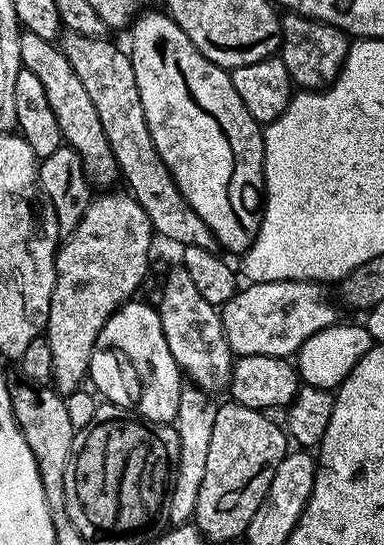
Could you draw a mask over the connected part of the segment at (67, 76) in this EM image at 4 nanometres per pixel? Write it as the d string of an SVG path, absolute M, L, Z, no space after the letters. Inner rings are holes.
M23 30L20 37L20 61L25 71L40 77L44 93L48 96L48 105L52 105L52 113L56 113L56 125L60 125L65 146L80 157L91 184L95 188L102 187L98 189L113 188L120 179L118 162L108 145L104 125L100 125L96 105L92 105L92 97L88 97L84 84L80 77L76 77L76 69L72 69L68 57L64 57L61 46L44 37L36 37L36 33Z

